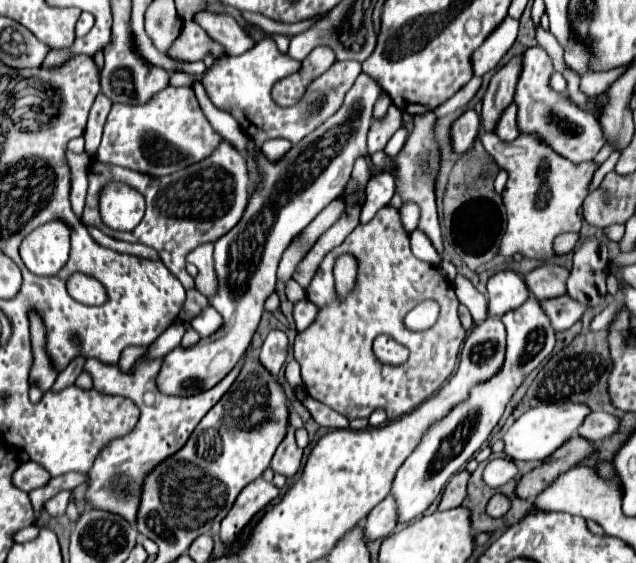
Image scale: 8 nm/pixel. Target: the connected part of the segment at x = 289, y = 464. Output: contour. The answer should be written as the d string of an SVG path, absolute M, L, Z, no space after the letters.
M289 426L289 432L285 436L285 440L279 444L273 460L271 460L271 470L275 474L281 474L285 478L293 478L299 468L301 468L301 458L303 458L303 450L295 444L295 430Z

